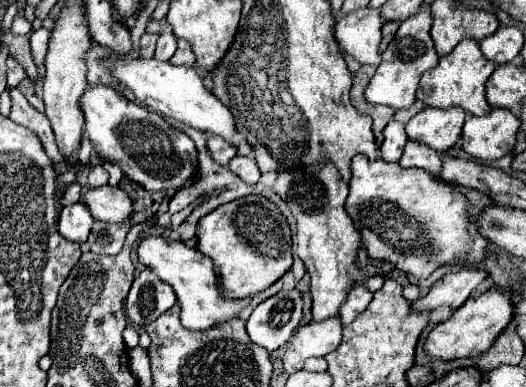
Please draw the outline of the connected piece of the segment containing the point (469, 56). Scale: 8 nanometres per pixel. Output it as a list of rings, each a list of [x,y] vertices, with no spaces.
[[[464,38],[458,42],[458,46],[440,58],[436,68],[424,72],[420,76],[420,88],[418,88],[418,100],[424,102],[426,106],[436,106],[436,108],[448,108],[448,106],[460,106],[470,114],[482,116],[490,110],[486,102],[486,90],[484,84],[494,72],[496,64],[486,60],[484,54],[478,48],[478,42],[472,38]]]

